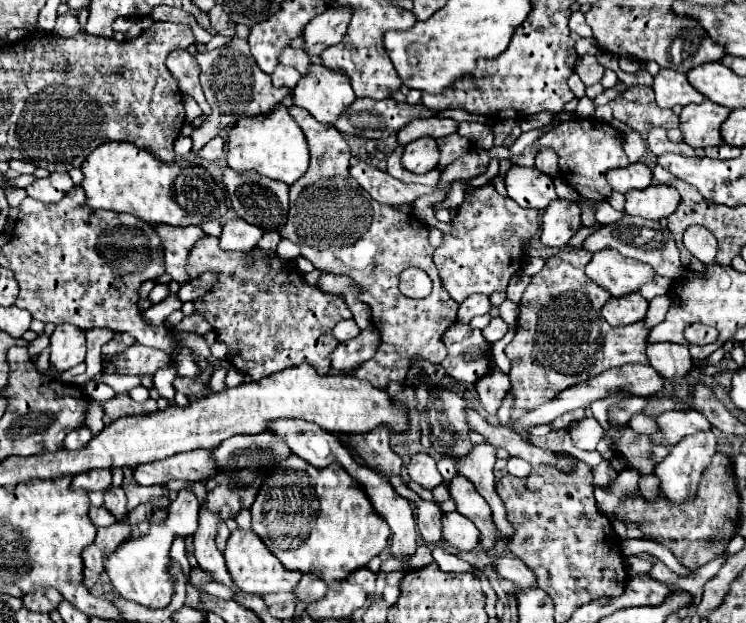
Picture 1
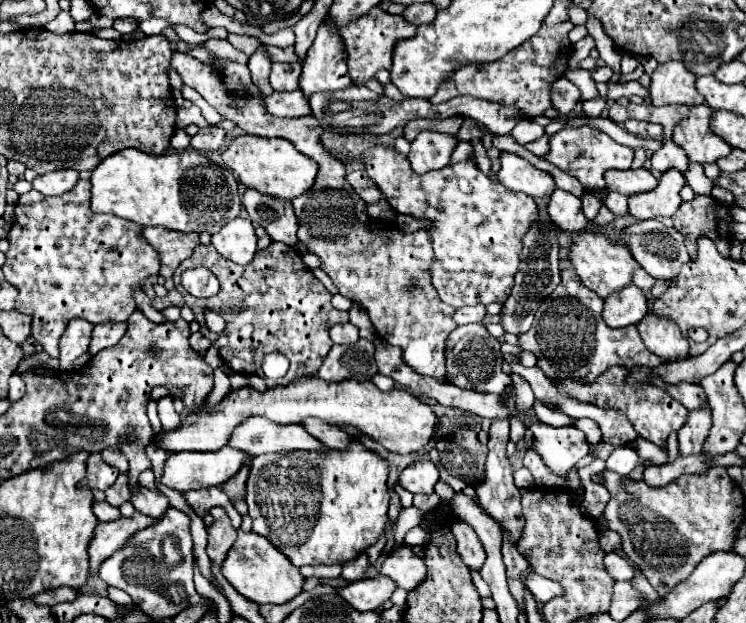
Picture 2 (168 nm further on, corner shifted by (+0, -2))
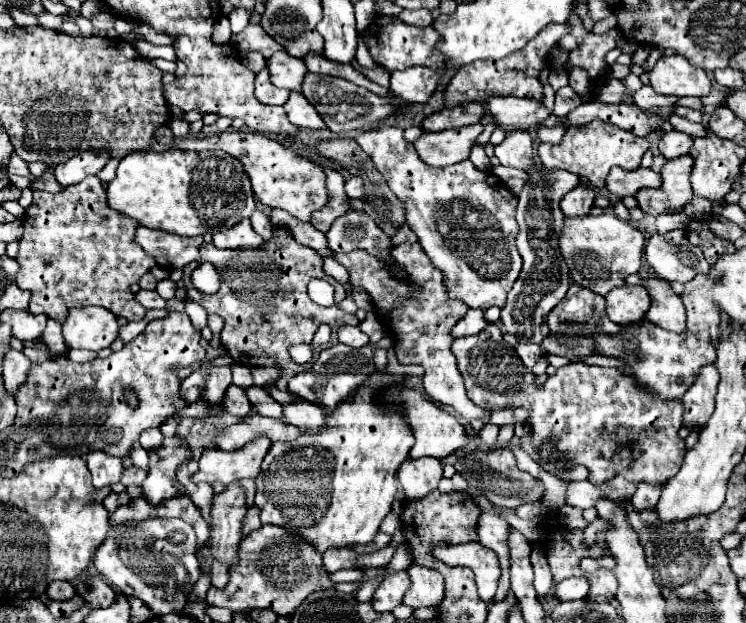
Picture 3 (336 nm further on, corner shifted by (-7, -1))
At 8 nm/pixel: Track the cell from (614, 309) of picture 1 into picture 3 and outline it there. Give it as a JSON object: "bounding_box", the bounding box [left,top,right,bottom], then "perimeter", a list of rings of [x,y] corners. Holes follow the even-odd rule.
{"bounding_box":[606,286,650,326],"perimeter":[[[620,286],[606,294],[606,314],[612,322],[626,326],[640,322],[650,308],[650,296],[644,286]]]}

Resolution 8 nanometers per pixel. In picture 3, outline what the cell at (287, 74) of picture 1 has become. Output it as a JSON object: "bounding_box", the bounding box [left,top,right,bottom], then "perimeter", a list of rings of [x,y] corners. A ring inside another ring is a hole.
{"bounding_box":[266,52,308,90],"perimeter":[[[286,52],[272,54],[272,58],[266,60],[266,66],[270,70],[270,82],[286,90],[300,90],[304,74],[308,70],[304,60],[292,58]]]}

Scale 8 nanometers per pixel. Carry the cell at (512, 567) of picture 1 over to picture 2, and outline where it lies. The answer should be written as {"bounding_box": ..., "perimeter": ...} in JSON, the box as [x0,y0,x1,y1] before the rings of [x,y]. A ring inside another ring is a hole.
{"bounding_box":[523,571,561,605],"perimeter":[[[533,571],[527,573],[527,577],[525,577],[523,583],[525,583],[527,591],[535,597],[535,601],[537,601],[539,605],[543,605],[543,603],[547,603],[549,599],[561,595],[561,587],[557,587],[557,583],[553,583],[551,579],[545,579],[545,577],[541,577],[541,575],[533,573]]]}

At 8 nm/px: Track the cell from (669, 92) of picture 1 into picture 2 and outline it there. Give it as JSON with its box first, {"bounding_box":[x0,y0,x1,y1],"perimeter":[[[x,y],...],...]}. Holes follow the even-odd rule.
{"bounding_box":[651,61,703,107],"perimeter":[[[669,61],[655,69],[651,75],[651,101],[655,107],[663,105],[701,105],[703,97],[695,89],[695,75],[687,71],[681,63]]]}

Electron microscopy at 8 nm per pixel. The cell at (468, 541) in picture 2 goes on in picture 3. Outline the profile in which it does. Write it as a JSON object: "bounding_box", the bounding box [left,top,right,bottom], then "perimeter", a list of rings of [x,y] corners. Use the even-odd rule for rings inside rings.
{"bounding_box":[432,542,500,602],"perimeter":[[[438,542],[432,550],[432,556],[446,566],[468,566],[476,574],[476,584],[480,598],[492,602],[496,586],[500,580],[500,564],[494,550],[482,546],[480,542],[470,544],[444,544]]]}

